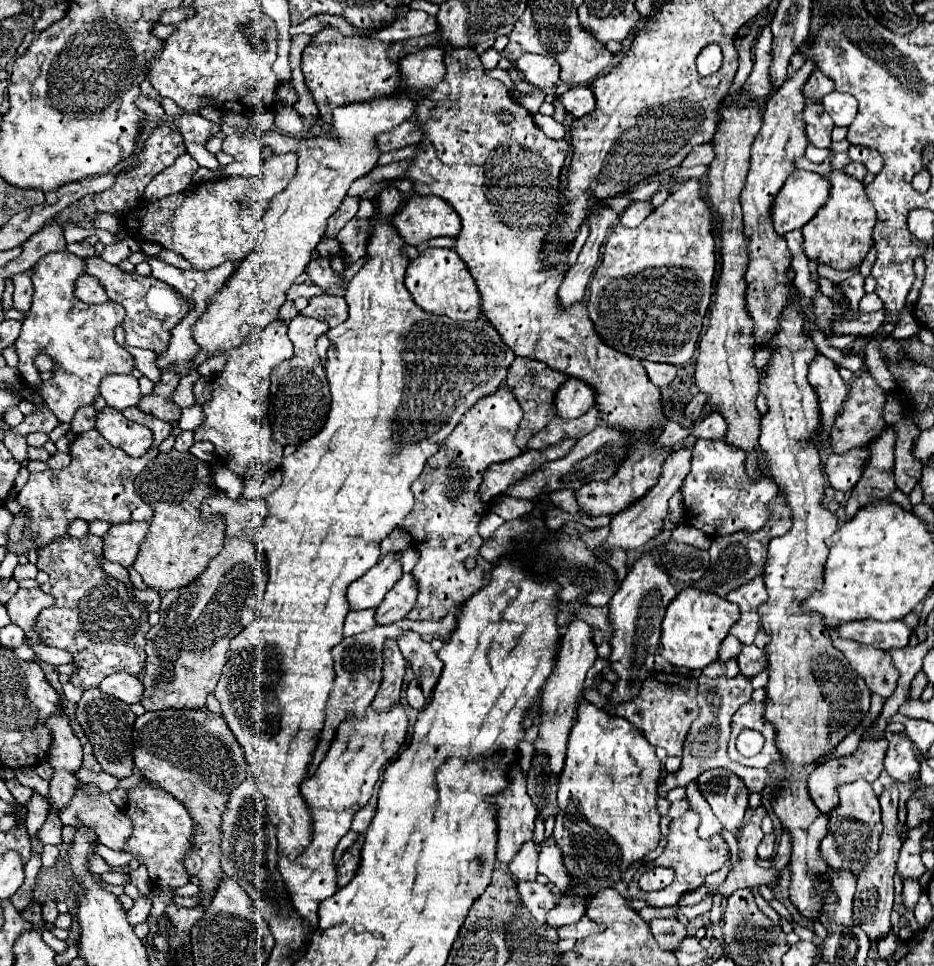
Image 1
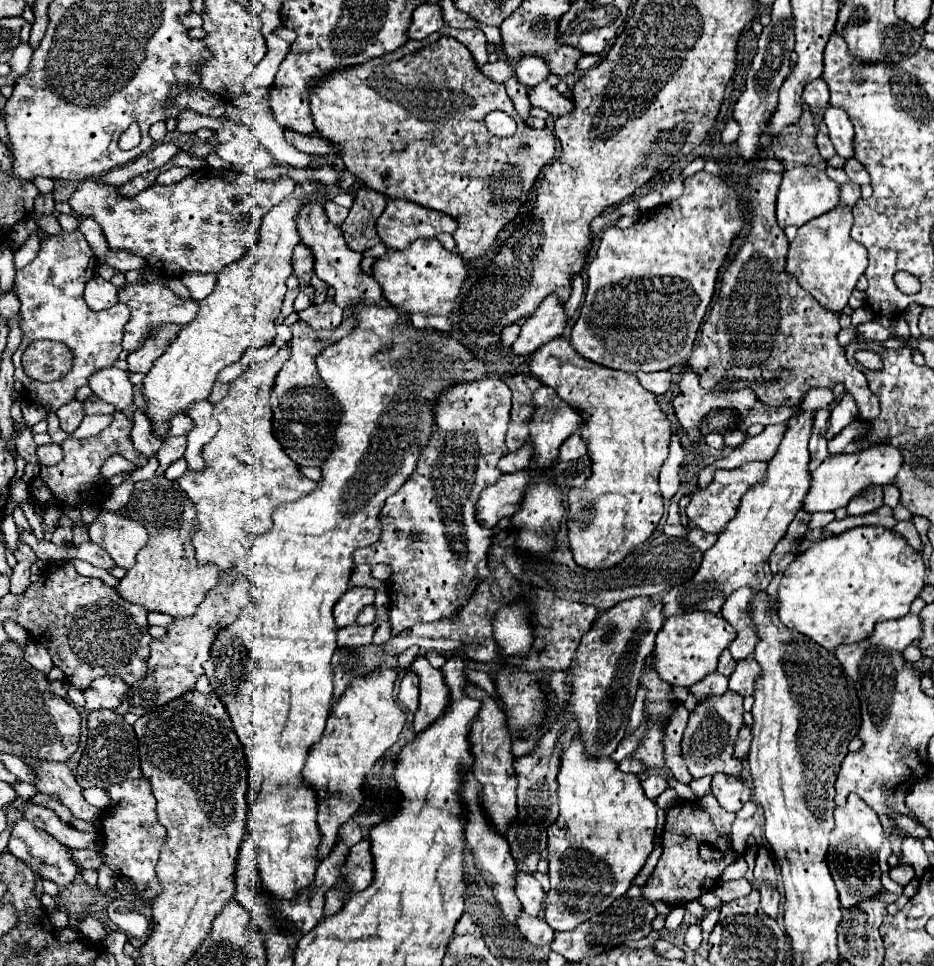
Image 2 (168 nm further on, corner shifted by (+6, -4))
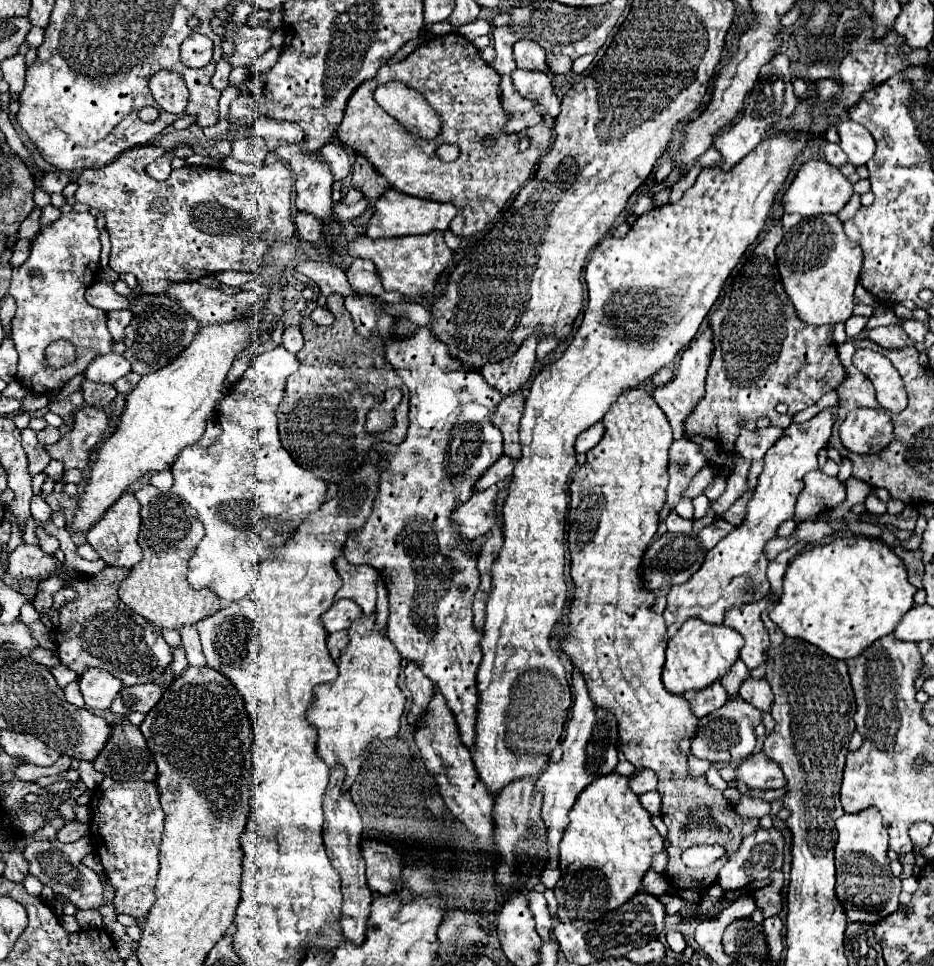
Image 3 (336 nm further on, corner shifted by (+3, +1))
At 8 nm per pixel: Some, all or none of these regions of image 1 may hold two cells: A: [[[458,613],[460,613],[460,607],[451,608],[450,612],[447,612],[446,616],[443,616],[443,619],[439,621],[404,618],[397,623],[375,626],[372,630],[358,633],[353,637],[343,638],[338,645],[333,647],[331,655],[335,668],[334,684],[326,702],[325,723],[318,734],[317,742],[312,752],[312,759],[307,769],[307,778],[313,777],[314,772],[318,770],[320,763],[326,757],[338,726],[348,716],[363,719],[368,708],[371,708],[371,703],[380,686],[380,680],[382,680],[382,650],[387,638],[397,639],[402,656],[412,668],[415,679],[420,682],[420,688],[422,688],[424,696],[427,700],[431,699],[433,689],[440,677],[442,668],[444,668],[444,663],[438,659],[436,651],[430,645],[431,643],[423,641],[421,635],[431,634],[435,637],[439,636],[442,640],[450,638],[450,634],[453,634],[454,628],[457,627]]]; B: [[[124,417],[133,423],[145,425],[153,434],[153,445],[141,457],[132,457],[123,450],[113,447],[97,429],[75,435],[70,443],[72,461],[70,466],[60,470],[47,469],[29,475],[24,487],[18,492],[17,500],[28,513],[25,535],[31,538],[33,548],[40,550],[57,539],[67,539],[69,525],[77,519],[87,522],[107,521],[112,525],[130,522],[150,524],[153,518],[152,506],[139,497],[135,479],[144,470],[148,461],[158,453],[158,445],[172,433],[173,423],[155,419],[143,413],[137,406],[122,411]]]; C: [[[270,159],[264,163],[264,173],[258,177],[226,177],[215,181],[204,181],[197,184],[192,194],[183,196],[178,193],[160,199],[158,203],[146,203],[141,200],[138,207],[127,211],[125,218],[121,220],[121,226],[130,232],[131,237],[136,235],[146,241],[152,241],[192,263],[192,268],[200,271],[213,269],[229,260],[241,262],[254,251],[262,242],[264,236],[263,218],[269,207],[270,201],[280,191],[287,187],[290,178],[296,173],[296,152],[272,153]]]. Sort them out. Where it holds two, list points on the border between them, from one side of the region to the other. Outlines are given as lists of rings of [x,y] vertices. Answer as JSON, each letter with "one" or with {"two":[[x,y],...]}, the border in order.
{"A":{"two":[[420,636],[414,630],[404,630],[397,638]]},"B":"one","C":"one"}

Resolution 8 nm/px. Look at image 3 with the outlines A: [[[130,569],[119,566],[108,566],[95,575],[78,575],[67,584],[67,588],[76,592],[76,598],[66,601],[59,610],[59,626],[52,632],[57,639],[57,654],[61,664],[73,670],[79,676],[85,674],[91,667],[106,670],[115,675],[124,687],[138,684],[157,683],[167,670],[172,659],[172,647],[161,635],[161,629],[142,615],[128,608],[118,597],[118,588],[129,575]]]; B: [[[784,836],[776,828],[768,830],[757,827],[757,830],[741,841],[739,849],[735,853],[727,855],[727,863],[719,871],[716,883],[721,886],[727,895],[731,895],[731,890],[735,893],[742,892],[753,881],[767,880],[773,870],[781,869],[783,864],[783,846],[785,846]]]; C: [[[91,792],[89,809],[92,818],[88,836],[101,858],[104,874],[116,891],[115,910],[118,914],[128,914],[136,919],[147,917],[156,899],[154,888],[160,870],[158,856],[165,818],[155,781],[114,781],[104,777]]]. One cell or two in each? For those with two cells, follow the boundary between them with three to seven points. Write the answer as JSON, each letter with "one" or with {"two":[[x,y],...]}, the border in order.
{"A":"one","B":"one","C":"one"}

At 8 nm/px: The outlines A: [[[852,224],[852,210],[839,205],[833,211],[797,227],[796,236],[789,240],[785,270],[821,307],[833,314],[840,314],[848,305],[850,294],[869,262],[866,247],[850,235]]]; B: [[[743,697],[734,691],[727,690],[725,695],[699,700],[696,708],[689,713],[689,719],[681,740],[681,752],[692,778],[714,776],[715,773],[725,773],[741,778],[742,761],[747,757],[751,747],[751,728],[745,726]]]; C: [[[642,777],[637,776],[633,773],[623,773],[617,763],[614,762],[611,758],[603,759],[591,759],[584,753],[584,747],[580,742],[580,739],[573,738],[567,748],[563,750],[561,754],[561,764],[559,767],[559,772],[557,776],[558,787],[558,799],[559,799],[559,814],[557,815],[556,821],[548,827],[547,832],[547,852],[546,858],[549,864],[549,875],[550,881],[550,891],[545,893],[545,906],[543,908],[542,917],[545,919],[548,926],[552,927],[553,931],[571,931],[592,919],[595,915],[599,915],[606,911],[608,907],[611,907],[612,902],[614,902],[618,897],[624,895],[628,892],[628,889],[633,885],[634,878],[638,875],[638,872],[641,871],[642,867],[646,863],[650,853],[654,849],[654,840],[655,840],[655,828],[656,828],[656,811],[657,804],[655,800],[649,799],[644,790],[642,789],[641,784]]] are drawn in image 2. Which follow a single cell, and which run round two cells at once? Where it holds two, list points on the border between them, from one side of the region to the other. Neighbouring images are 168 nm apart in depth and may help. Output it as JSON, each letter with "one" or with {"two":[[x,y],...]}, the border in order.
{"A":"one","B":{"two":[[744,726],[739,729],[734,743],[734,755],[741,762]]},"C":"one"}

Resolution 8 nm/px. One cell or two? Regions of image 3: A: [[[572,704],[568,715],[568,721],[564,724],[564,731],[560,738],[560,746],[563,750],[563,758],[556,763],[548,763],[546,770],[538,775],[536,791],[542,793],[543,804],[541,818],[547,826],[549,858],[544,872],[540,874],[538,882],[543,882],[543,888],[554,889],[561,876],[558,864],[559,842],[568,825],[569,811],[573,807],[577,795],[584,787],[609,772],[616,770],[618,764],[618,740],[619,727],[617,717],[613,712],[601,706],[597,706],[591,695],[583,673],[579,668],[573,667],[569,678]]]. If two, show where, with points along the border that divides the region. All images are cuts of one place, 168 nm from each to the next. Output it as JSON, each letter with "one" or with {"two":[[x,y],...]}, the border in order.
{"A":"one"}

